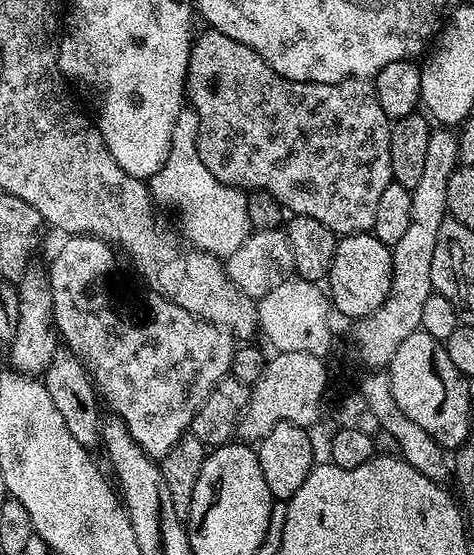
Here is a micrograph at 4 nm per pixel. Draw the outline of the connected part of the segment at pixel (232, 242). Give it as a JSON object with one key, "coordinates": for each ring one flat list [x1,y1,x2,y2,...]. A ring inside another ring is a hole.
{"coordinates":[[181,110,174,122,168,156,164,159,163,166,150,178,150,191,157,205,169,204,170,207,180,211,180,228,185,236,183,239,191,247,199,248,202,252,211,252,217,258,227,258,234,250,238,250,238,246,242,246,250,231,246,214,246,195,241,189,229,188,227,184,218,182,214,174,210,174,206,166,202,166,196,145,199,129,198,114,191,110]]}

